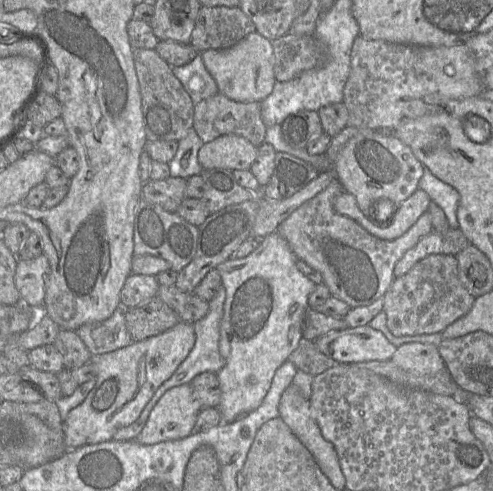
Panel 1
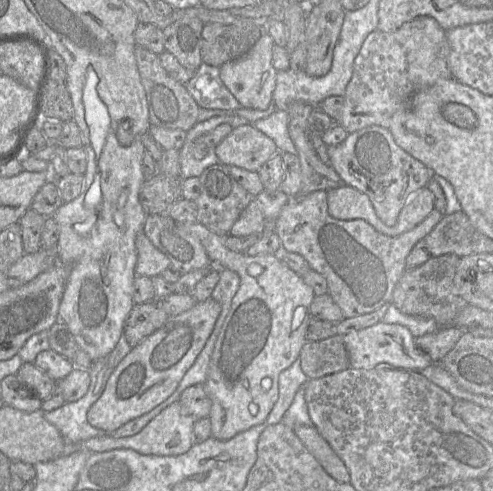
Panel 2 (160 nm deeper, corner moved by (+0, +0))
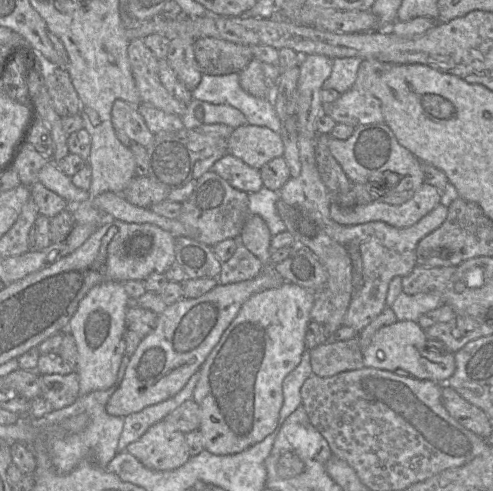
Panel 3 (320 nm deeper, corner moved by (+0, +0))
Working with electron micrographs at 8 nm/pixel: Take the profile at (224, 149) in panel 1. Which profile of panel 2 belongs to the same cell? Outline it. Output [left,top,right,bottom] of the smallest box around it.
[215,124,279,172]

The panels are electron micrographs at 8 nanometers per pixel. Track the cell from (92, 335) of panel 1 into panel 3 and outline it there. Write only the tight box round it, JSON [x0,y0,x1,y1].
[30,354,129,474]

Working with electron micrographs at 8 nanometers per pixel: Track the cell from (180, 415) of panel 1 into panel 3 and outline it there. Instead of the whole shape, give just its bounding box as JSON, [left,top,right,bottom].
[125,420,190,471]

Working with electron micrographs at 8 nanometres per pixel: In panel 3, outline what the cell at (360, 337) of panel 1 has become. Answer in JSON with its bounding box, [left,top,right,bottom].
[363,321,456,384]

